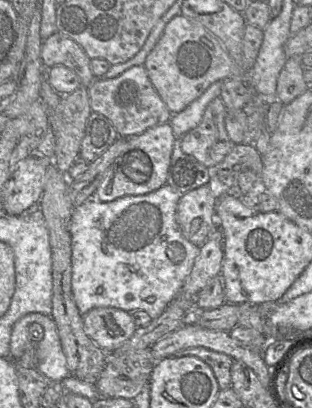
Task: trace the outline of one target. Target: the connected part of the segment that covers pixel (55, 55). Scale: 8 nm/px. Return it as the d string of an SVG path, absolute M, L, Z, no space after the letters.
M58 31L42 43L41 61L47 68L64 65L73 70L80 79L80 84L88 88L96 79L91 69L91 58L73 39Z

